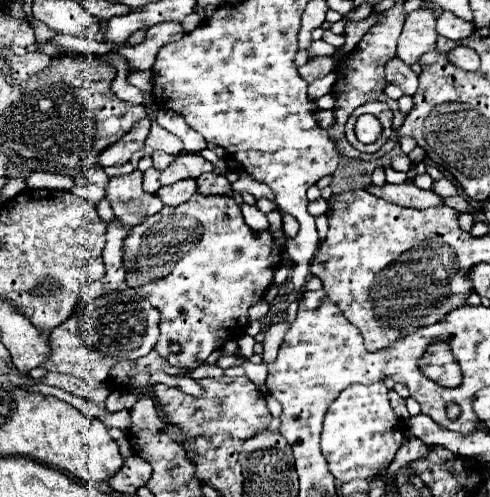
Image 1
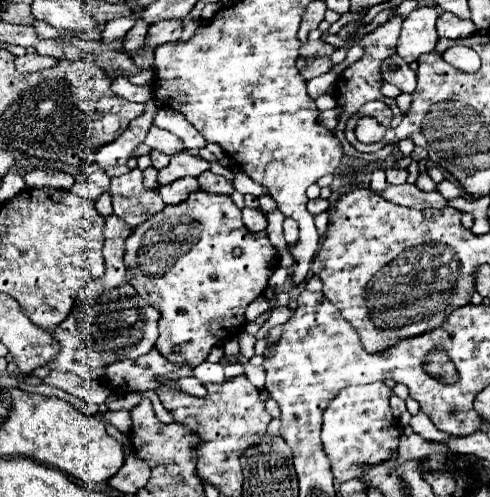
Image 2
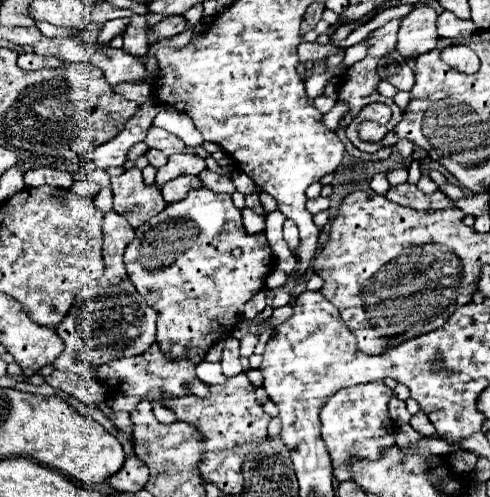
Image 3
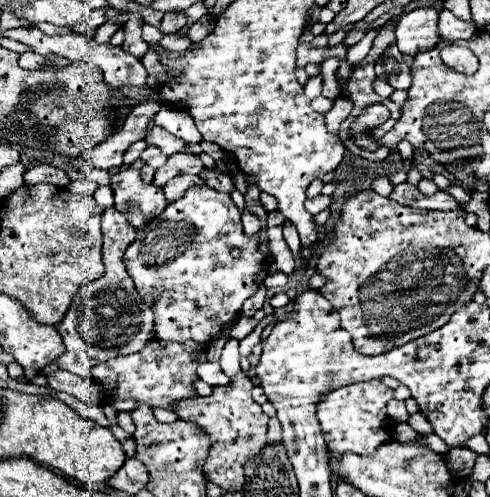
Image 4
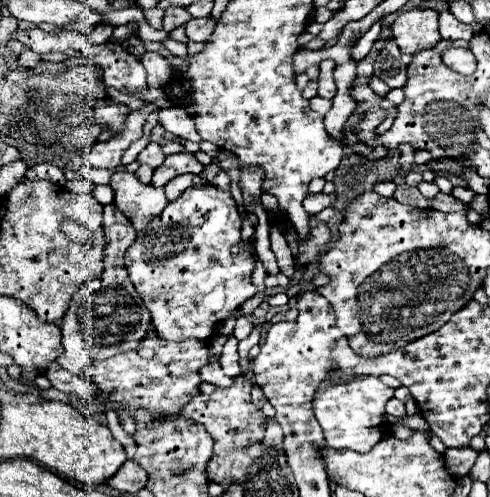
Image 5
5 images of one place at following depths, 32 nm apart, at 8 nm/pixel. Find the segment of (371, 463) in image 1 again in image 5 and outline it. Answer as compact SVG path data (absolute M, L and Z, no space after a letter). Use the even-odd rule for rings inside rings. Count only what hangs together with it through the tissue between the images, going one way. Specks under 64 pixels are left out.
M336 368L330 370L312 400L316 420L320 422L326 434L326 446L368 452L386 432L386 428L380 428L380 426L382 426L384 406L392 396L394 396L394 388L384 386L376 376L370 376L370 378L354 376L350 380L344 380L340 378L340 372Z

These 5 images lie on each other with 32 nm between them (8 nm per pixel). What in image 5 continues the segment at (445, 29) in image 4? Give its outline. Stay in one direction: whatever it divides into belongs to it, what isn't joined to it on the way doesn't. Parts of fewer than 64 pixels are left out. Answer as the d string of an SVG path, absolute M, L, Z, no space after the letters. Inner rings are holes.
M440 12L440 34L444 40L470 40L474 36L474 30L454 18L452 12Z

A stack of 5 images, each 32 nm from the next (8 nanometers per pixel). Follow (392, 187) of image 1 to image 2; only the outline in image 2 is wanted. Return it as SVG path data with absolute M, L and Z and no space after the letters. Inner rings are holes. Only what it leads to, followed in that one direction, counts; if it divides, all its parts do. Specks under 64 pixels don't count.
M400 184L400 186L388 186L384 192L378 192L384 196L388 202L416 208L416 210L426 210L426 208L444 208L448 206L448 200L440 192L422 192L414 184Z

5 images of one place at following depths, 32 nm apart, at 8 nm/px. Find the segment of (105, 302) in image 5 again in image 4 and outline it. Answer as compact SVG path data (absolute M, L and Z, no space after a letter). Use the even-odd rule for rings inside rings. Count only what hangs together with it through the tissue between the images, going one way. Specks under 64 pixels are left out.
M114 206L104 210L102 216L102 232L104 232L104 264L106 272L102 278L82 286L64 316L58 324L58 332L64 340L64 354L56 360L58 368L78 374L82 378L90 378L90 368L98 362L104 362L112 356L140 352L144 344L154 336L154 316L148 306L140 306L140 296L124 268L122 256L126 248L134 242L136 230L118 212Z

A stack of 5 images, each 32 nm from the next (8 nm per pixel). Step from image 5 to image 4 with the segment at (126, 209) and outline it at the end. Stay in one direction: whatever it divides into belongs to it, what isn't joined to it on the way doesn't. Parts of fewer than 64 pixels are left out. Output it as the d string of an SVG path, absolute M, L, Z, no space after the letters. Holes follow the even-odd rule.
M120 170L112 176L110 186L114 190L114 206L136 230L144 228L168 206L162 188L144 184L138 170Z

